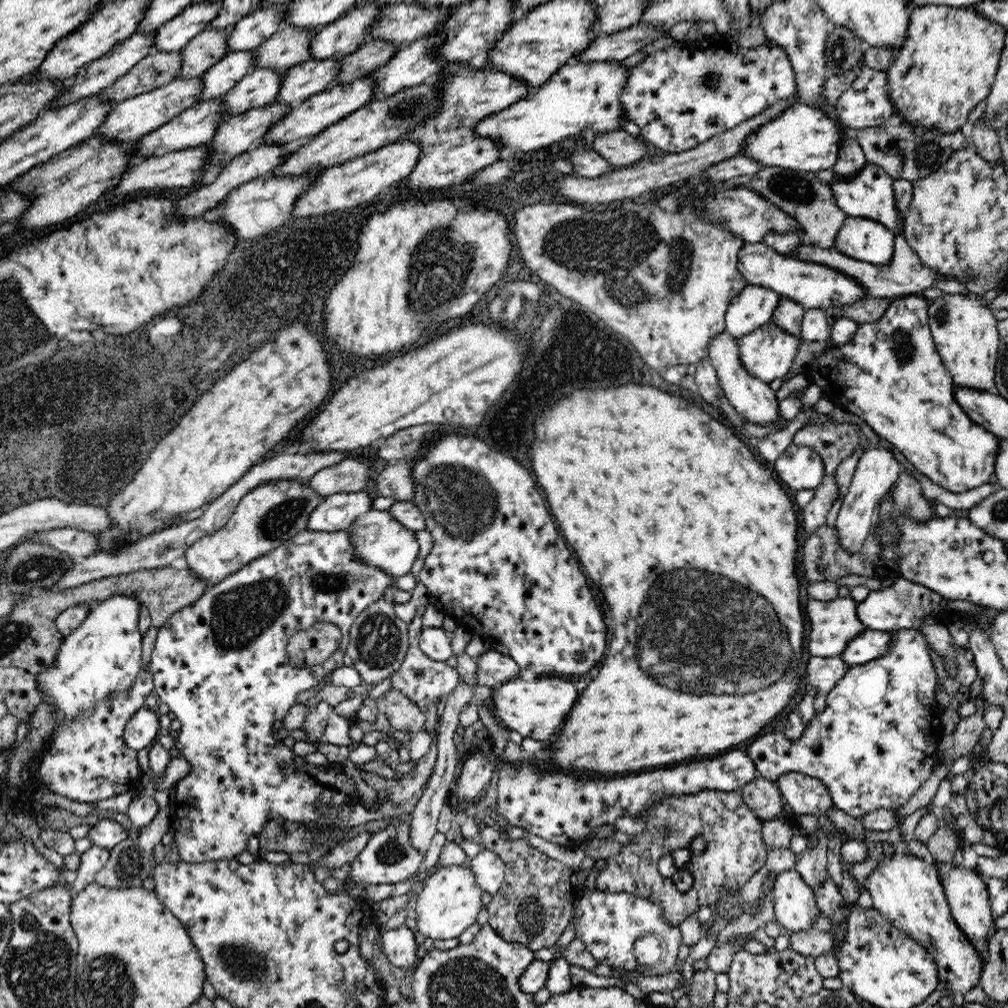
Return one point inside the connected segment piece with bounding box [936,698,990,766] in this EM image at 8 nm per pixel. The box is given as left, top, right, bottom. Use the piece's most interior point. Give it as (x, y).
(951, 747)

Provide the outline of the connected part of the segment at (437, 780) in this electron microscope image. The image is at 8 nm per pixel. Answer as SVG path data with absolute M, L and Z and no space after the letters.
M460 682L457 688L446 697L444 706L444 712L442 712L442 718L438 723L438 731L436 732L436 745L438 748L438 759L434 766L434 772L430 774L430 778L426 780L424 788L422 788L422 794L413 811L413 816L409 818L409 824L411 827L410 843L414 849L418 849L422 855L426 856L428 847L430 846L430 840L437 833L437 824L440 816L440 810L442 806L447 802L450 794L450 786L454 784L456 780L456 767L460 760L457 759L456 746L454 743L454 734L459 727L459 717L461 711L465 706L473 702L473 688L470 685Z

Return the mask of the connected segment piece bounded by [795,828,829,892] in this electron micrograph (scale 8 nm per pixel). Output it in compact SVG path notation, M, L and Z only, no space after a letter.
M819 828L814 835L817 836L818 844L814 848L806 848L804 852L795 856L795 870L815 892L815 888L823 885L828 876L827 849L829 839Z

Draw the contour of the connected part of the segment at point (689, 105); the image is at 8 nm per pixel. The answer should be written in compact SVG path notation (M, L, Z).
M717 33L714 36L705 37L701 40L678 40L674 46L648 54L643 62L640 62L634 66L634 68L631 68L630 76L628 76L628 84L622 88L622 92L620 92L618 99L620 99L620 103L622 103L624 111L626 111L626 120L632 121L634 124L639 126L640 136L643 137L644 141L652 142L652 144L658 148L661 148L667 153L679 153L690 150L691 148L696 148L696 146L706 142L707 140L710 140L710 138L713 136L738 126L741 122L744 122L745 120L764 112L766 108L779 100L794 97L795 92L795 72L791 67L791 62L789 61L787 52L784 48L777 43L768 40L767 42L764 42L763 45L758 46L758 48L743 50L742 48L738 48L734 43L730 43L722 36L722 34Z

